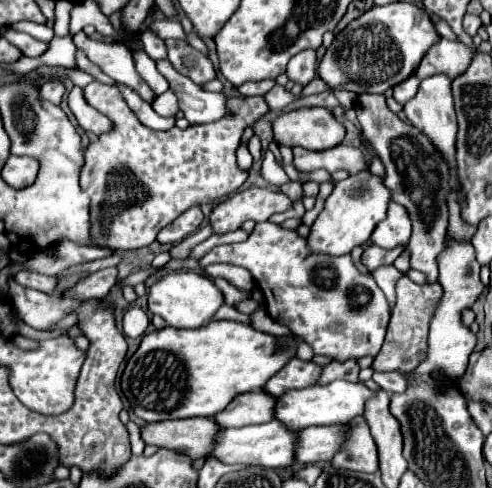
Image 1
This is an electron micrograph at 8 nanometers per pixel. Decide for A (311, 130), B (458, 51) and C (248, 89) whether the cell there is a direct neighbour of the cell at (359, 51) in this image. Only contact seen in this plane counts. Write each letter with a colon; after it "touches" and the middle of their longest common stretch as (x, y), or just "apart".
A: apart
B: touches (424, 55)
C: apart

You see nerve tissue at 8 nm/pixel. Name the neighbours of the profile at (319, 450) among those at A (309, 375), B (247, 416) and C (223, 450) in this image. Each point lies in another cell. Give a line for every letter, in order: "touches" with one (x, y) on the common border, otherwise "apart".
A: apart
B: apart
C: touches (294, 447)

